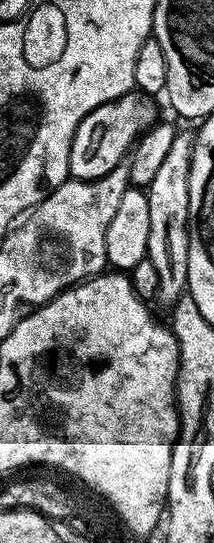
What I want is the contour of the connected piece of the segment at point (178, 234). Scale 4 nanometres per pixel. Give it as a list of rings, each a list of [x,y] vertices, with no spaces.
[[[181,130],[174,145],[158,168],[154,181],[146,188],[150,205],[150,241],[148,258],[158,272],[159,302],[174,305],[188,289],[188,210],[190,209],[190,165],[192,164],[193,132]]]

